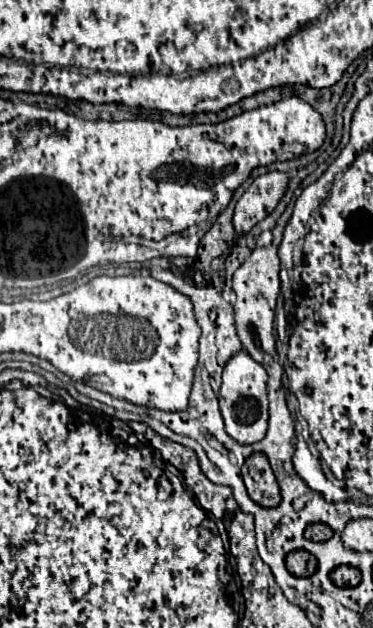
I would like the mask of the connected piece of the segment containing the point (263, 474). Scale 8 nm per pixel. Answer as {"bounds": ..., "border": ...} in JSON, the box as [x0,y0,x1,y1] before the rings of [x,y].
{"bounds":[241,453,281,507],"border":[[[253,453],[245,459],[241,467],[241,475],[245,481],[245,487],[249,491],[249,497],[259,503],[261,507],[277,507],[281,501],[277,479],[271,471],[271,465],[267,461],[265,453]]]}

